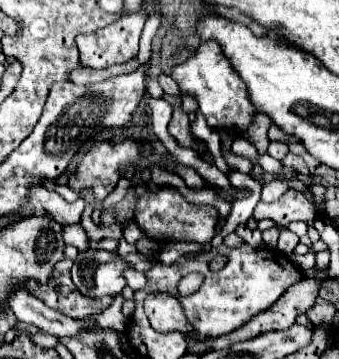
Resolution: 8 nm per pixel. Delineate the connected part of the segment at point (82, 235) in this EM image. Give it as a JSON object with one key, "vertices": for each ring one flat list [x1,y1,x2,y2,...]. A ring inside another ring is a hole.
{"vertices":[[72,224,72,226,64,226,64,242,76,246,80,252,88,250,88,234,84,232,84,228,80,224]]}

